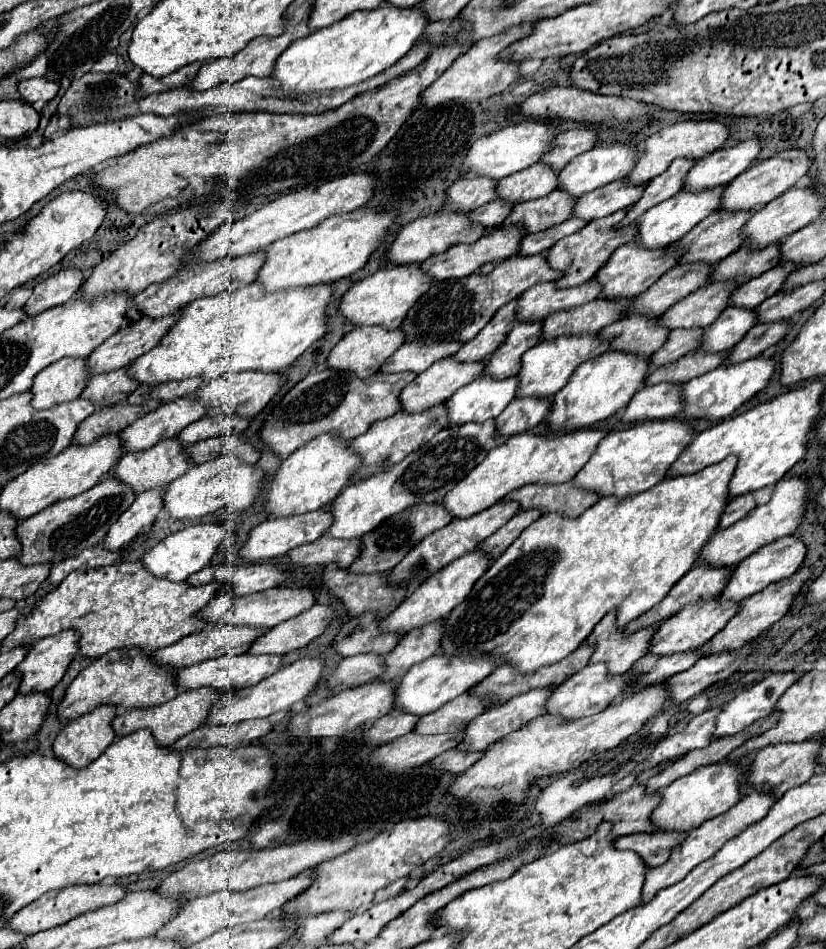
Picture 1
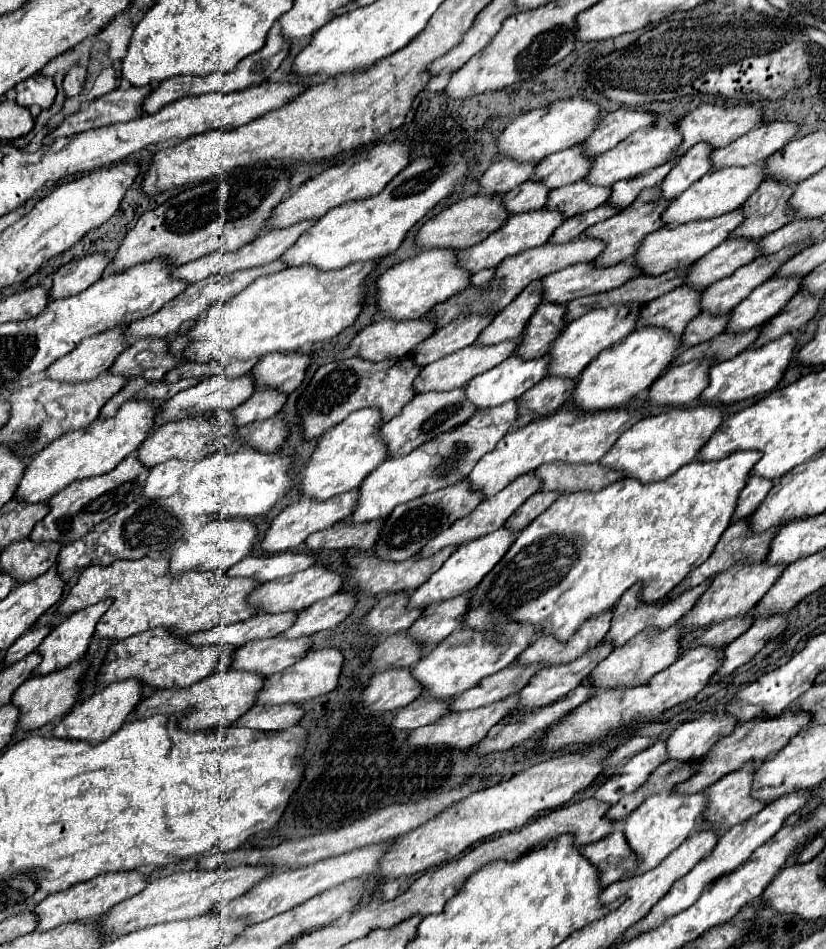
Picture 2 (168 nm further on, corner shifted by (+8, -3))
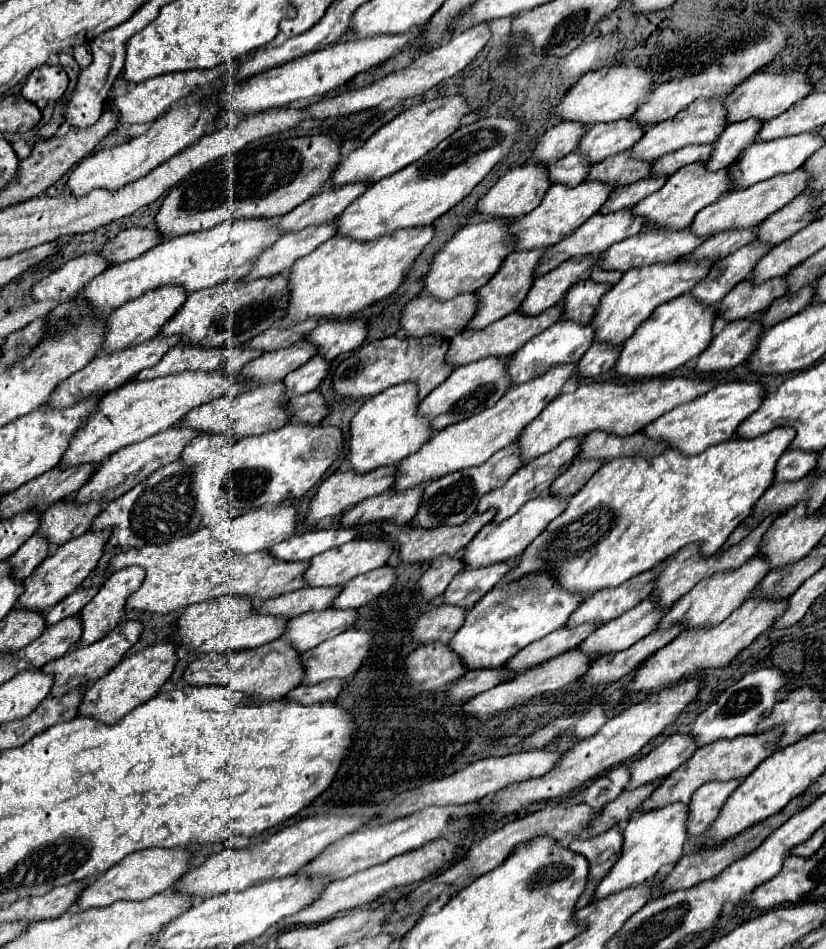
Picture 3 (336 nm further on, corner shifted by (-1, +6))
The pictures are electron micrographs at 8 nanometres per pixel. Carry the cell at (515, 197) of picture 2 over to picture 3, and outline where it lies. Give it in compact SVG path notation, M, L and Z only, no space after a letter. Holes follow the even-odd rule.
M572 152L548 166L548 178L552 184L576 186L586 178L588 168L590 168L590 164L584 160L584 156Z

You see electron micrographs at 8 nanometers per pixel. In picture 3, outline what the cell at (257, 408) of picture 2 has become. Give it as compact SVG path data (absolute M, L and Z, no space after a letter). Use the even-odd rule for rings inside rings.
M314 356L304 366L292 370L284 378L284 402L288 402L292 396L300 396L316 390L320 380L326 376L326 372L328 372L328 362L320 356Z

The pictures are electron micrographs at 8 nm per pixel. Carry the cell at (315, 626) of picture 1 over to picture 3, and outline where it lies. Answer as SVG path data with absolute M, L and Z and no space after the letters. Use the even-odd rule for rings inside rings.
M382 566L378 570L370 570L368 574L356 576L348 584L342 586L342 592L334 598L330 608L336 610L356 610L366 606L370 600L386 592L396 580L396 574L390 566Z

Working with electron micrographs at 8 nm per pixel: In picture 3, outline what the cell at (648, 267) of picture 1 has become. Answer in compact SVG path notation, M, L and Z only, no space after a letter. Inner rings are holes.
M798 168L796 172L790 172L790 174L780 174L780 176L774 176L770 180L764 180L764 182L758 182L746 190L740 190L740 192L730 192L730 194L724 194L720 196L720 200L708 204L706 208L702 208L696 218L692 220L692 224L688 226L696 236L716 236L720 232L726 232L726 230L744 230L744 228L752 228L756 224L760 224L764 218L768 218L772 212L780 210L782 206L786 206L790 200L794 200L798 194L804 192L806 188L806 182L808 182L808 174Z

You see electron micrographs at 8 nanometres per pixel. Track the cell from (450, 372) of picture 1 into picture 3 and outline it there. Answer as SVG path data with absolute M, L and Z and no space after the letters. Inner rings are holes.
M552 306L548 310L544 310L538 316L522 316L520 312L512 312L504 318L500 318L500 322L490 324L488 328L482 330L474 330L474 332L460 332L458 336L454 336L450 340L450 350L446 354L446 362L452 364L454 368L458 366L466 366L470 362L482 360L482 358L508 358L512 356L516 350L520 350L530 338L534 338L536 334L544 332L546 328L550 328L552 324L556 324L560 320L560 306Z

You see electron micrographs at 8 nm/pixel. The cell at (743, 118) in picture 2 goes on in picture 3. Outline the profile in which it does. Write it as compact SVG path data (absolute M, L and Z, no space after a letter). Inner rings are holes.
M758 72L758 74L750 76L748 80L744 80L742 84L738 84L724 98L728 124L742 122L742 120L748 120L748 118L768 122L768 120L780 116L782 112L786 112L794 102L802 100L808 94L810 94L810 82L800 72L788 72L788 74L764 74L764 72Z

